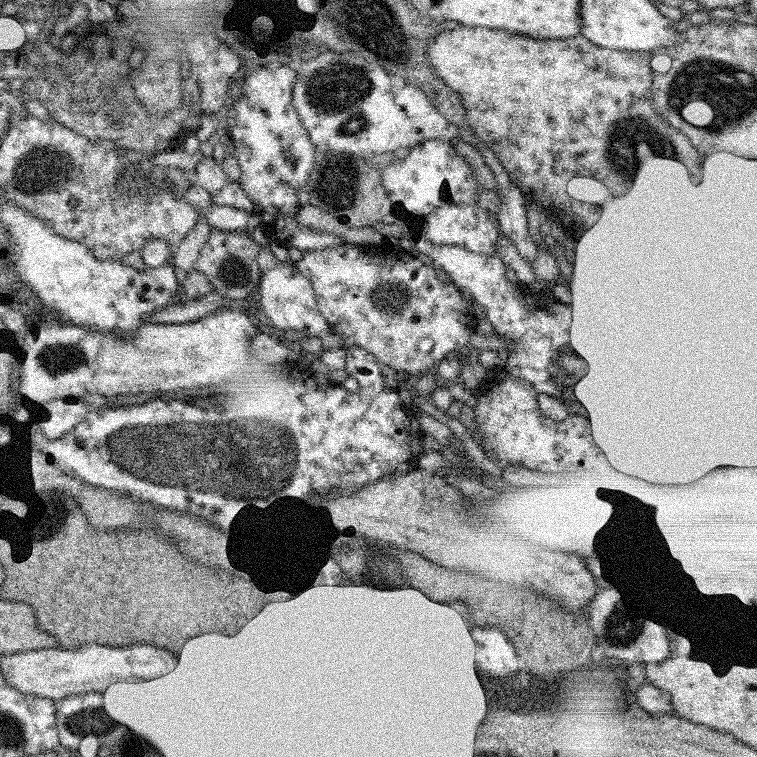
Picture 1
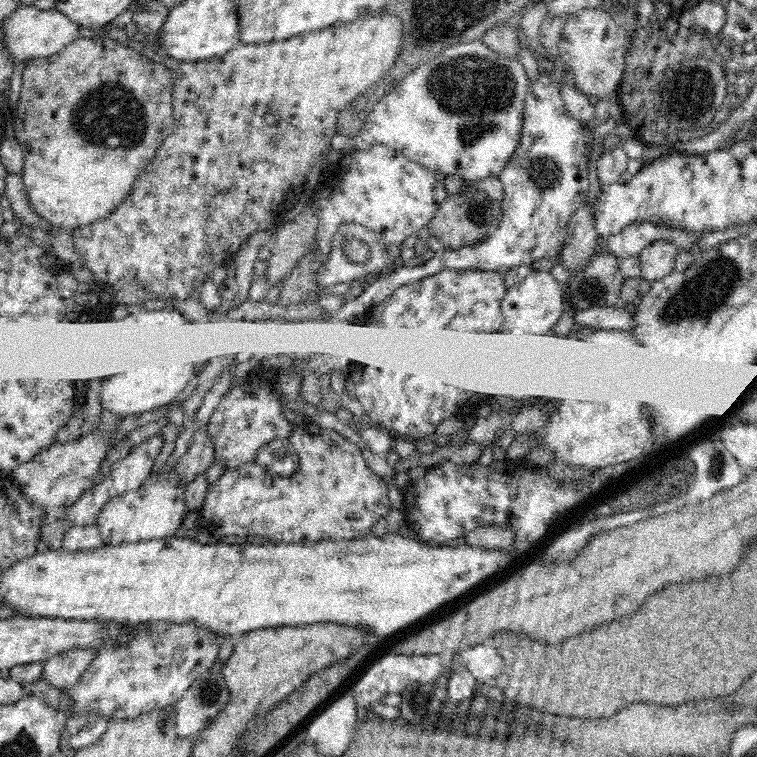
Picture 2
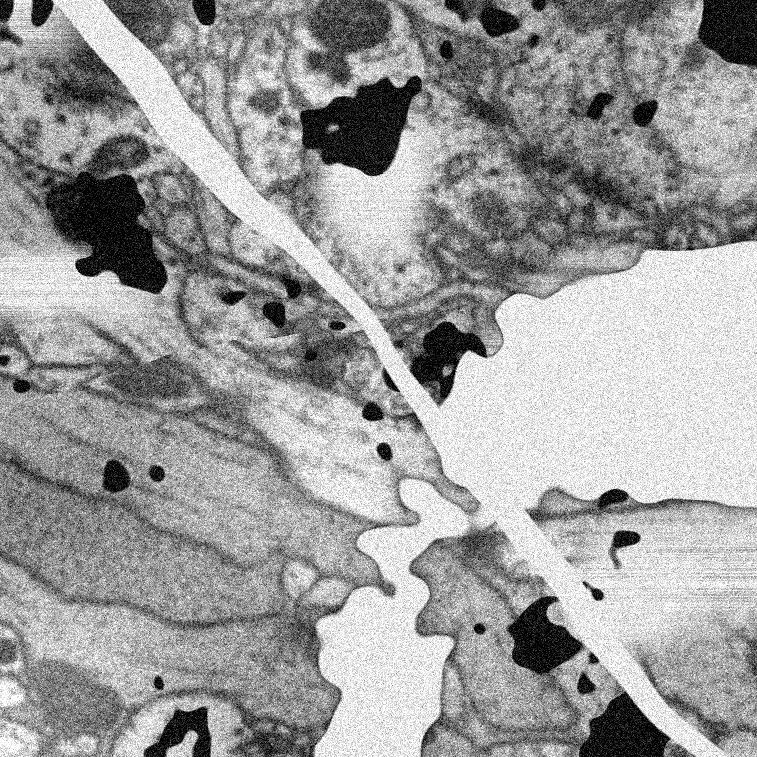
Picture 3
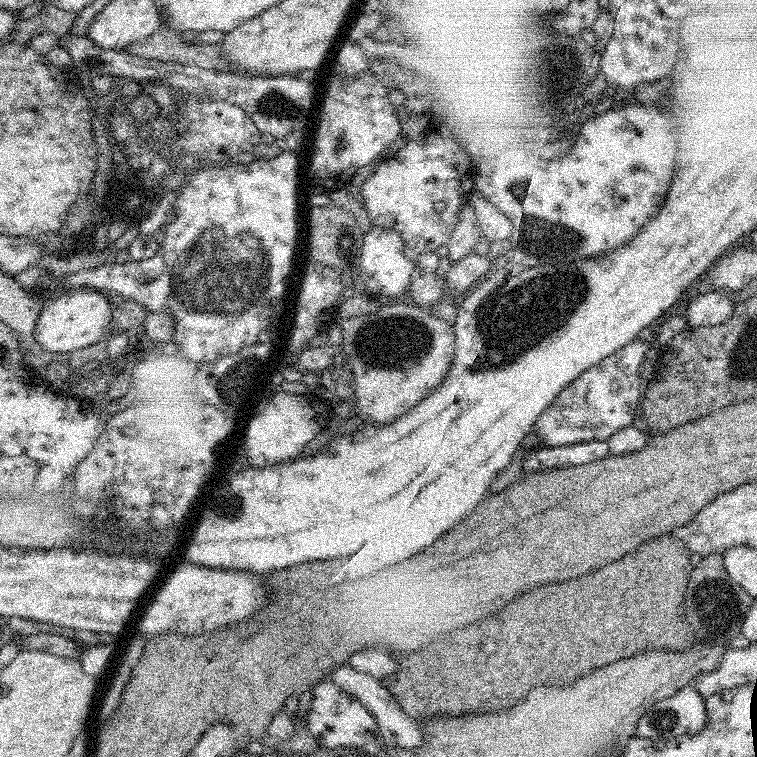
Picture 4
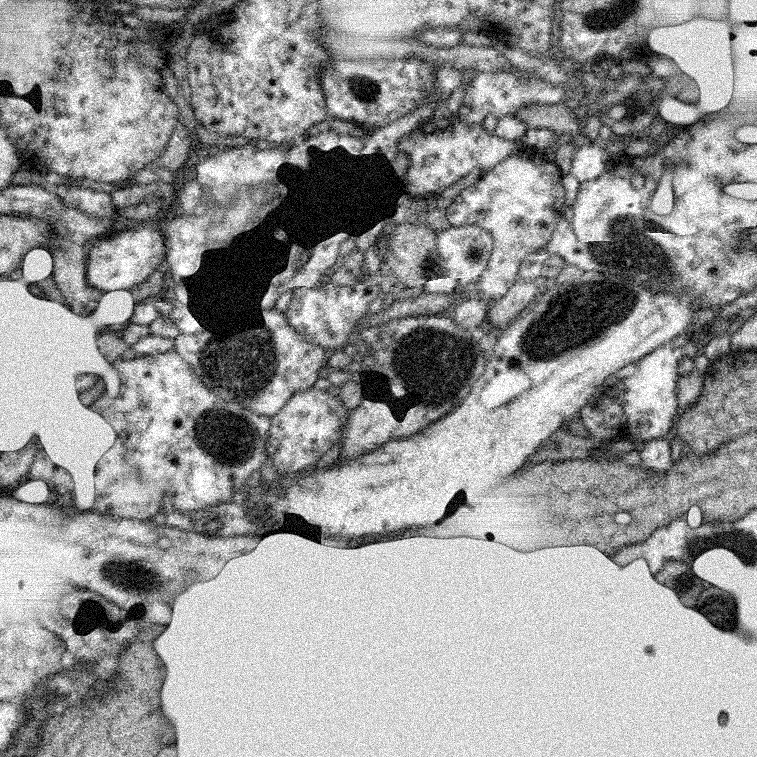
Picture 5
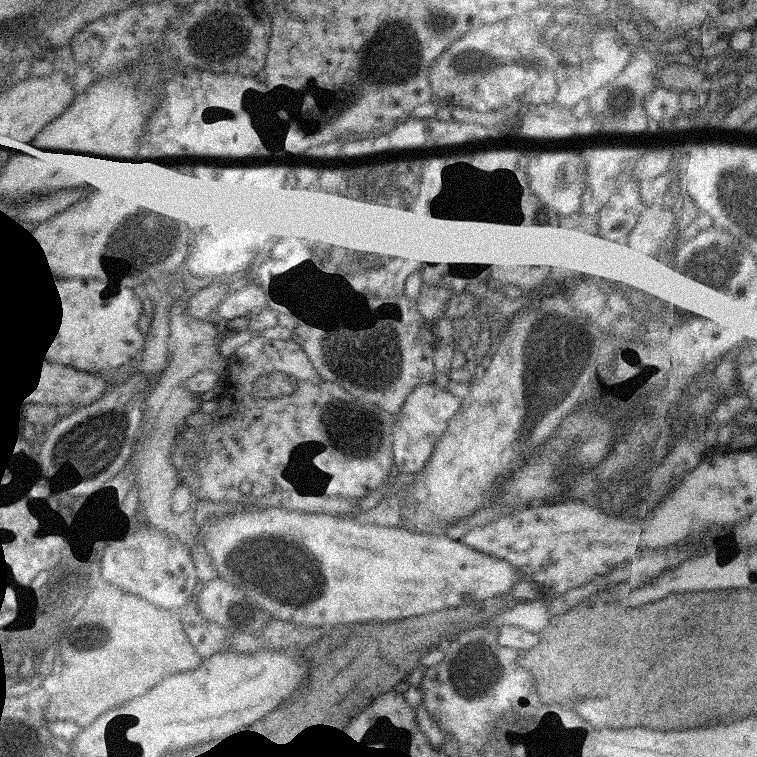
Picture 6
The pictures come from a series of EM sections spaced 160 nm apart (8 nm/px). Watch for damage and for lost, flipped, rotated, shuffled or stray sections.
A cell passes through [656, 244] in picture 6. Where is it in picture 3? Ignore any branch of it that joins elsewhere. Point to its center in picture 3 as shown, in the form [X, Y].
[183, 229]

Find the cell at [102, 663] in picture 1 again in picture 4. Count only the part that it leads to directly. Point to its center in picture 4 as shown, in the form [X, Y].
[739, 668]

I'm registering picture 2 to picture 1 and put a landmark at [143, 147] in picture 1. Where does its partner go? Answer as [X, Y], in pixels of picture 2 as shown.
[668, 140]

